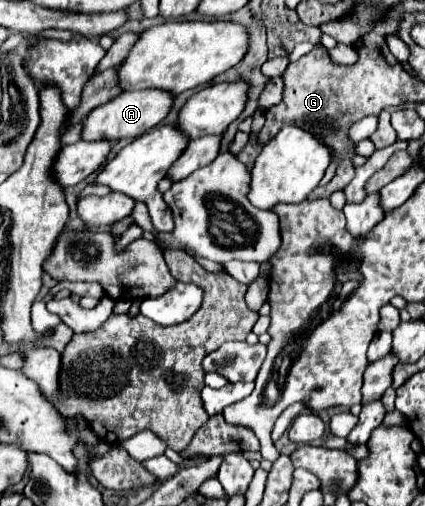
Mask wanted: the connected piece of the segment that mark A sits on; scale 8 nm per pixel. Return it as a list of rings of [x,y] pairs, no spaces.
[[[136,90],[136,92],[122,92],[114,100],[94,108],[88,118],[84,120],[82,126],[82,140],[86,142],[96,142],[96,140],[122,140],[122,138],[138,138],[156,124],[160,124],[170,106],[172,106],[174,96],[166,94],[162,90]]]

